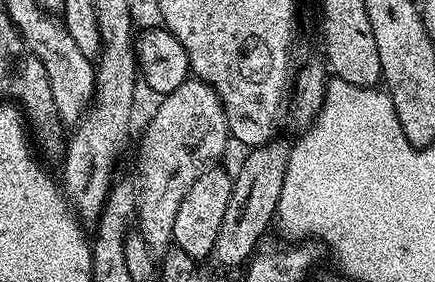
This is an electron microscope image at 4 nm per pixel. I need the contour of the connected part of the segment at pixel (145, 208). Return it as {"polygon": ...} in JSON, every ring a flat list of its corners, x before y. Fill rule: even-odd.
{"polygon":[[196,79,184,81,158,101,161,102,137,149,139,192,135,197,135,225,154,251,164,251,173,245,175,214,179,203,183,203,183,195,191,191,191,183,199,175,220,162,217,160,231,145,231,138,223,103,207,83]]}

